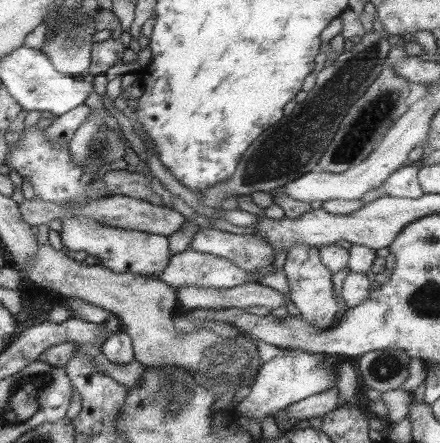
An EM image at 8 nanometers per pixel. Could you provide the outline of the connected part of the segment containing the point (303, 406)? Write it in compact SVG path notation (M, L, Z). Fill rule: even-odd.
M333 386L323 392L313 394L311 396L290 404L283 410L283 417L287 417L288 421L299 422L307 420L311 417L323 416L325 412L333 410L339 402L339 392L337 387Z

